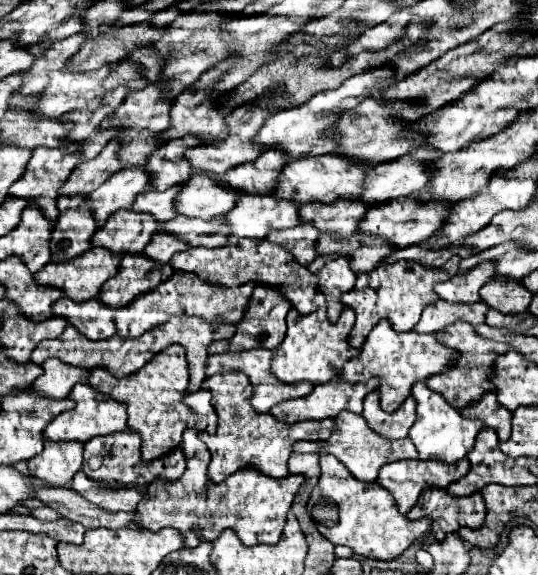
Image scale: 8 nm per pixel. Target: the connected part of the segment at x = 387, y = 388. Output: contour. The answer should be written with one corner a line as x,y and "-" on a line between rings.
380,320
366,338
360,354
346,362
342,370
342,380
366,382
372,376
378,376
382,410
394,412
410,396
410,388
414,382
428,380
438,372
446,372
446,368
454,368
456,360
458,360
458,352
438,344
434,334
418,334
412,330
398,334
390,328
390,320

